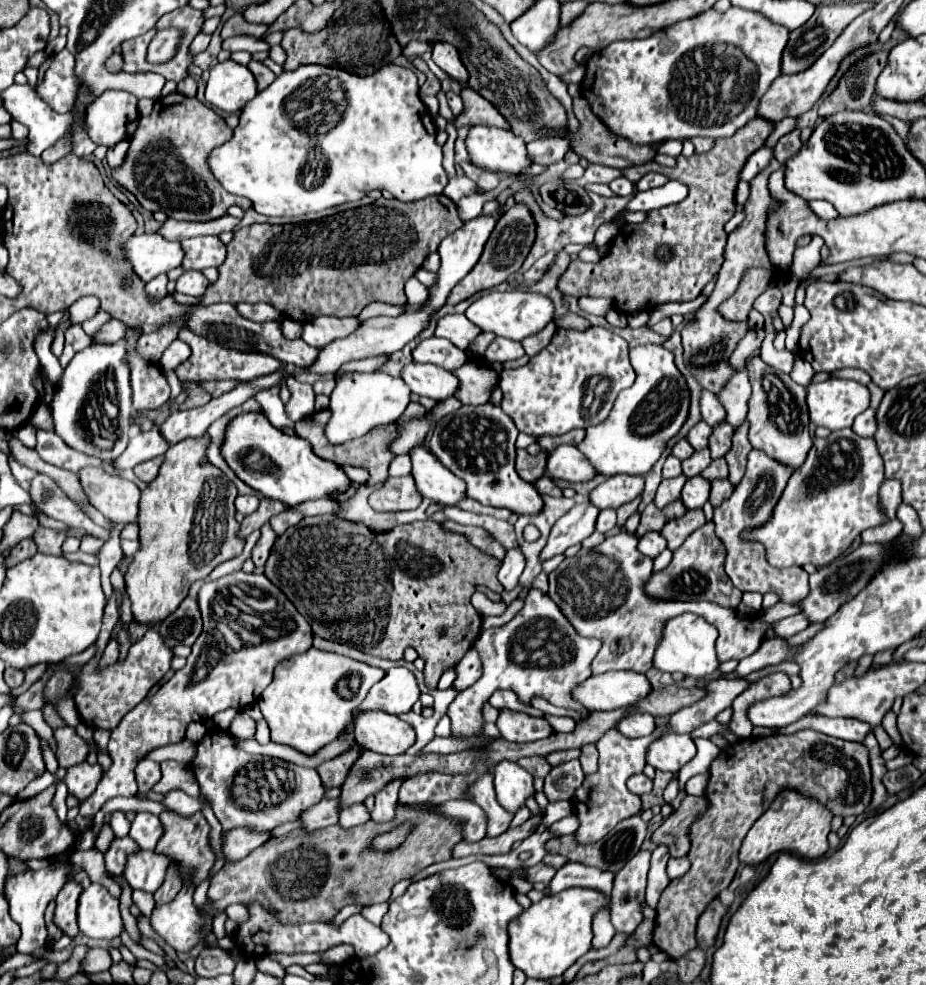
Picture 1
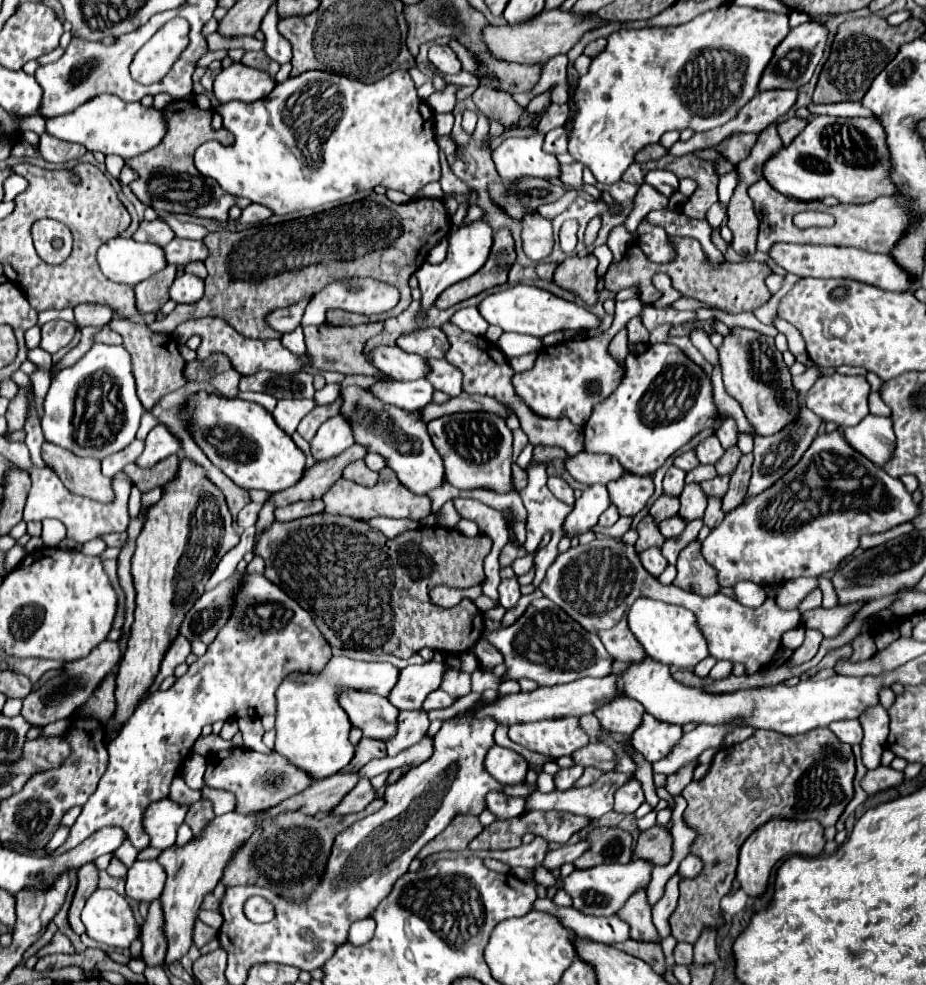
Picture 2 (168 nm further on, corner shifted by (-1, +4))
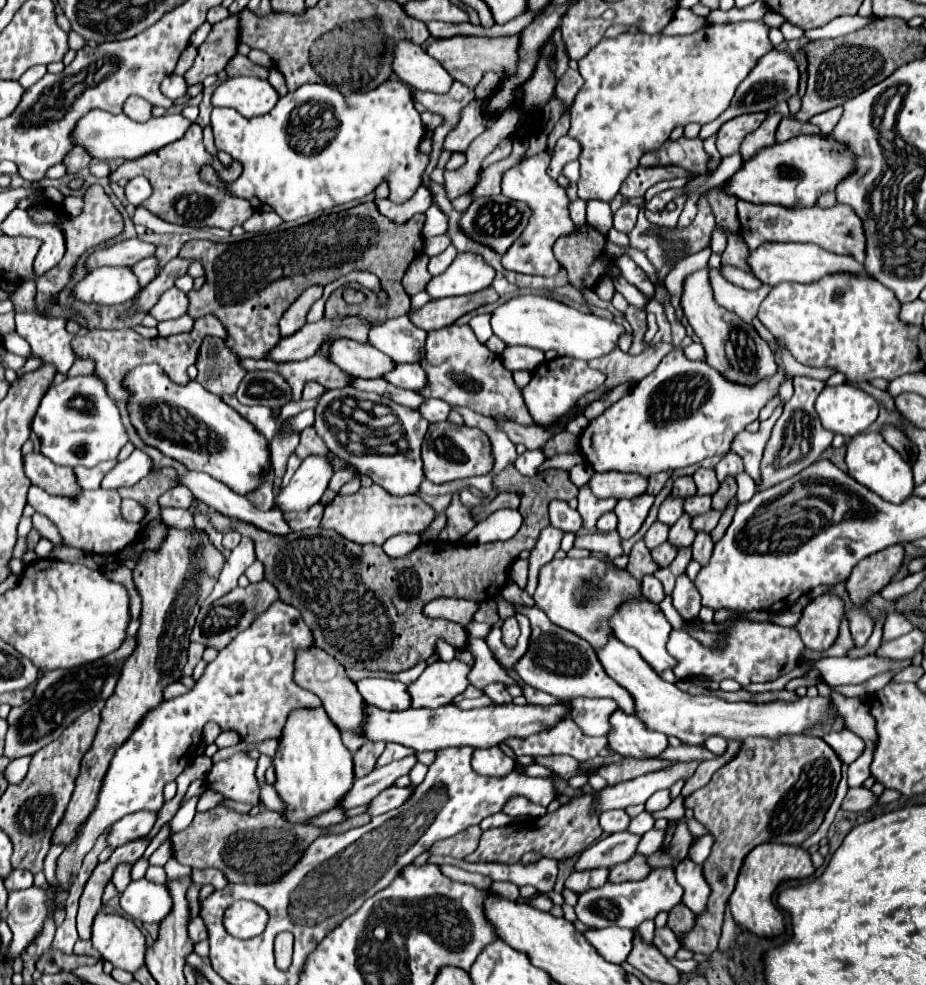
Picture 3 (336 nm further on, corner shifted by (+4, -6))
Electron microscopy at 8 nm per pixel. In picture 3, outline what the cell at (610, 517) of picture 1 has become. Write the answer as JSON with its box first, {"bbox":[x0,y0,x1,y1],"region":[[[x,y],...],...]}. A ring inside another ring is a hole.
{"bbox":[596,511,616,533],"region":[[[614,511],[604,513],[604,515],[598,519],[596,529],[602,531],[602,533],[610,533],[610,531],[614,531],[614,529],[616,529],[616,513],[614,513]]]}

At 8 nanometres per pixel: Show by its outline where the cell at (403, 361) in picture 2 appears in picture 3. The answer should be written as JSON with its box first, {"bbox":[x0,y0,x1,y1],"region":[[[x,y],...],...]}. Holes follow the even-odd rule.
{"bbox":[326,339,394,379],"region":[[[336,339],[330,343],[326,359],[346,371],[352,377],[378,379],[384,377],[394,367],[394,361],[386,359],[384,353],[376,351],[368,343],[358,343],[352,339]]]}

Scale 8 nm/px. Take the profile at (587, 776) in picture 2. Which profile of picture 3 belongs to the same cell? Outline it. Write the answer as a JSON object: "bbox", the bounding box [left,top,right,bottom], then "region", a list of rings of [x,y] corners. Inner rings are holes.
{"bbox":[466,793,602,863],"region":[[[586,793],[584,797],[572,799],[568,805],[562,805],[554,813],[546,813],[540,819],[522,819],[514,821],[506,827],[488,829],[480,837],[478,849],[466,857],[470,863],[518,863],[520,857],[528,851],[538,851],[544,857],[564,861],[570,859],[584,849],[588,849],[598,837],[602,835],[598,825],[598,815],[592,811],[592,795]]]}

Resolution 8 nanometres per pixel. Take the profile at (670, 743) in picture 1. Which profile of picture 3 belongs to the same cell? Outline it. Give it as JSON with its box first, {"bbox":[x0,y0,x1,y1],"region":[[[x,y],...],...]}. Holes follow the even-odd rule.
{"bbox":[608,709,668,759],"region":[[[616,709],[610,715],[610,731],[608,743],[614,753],[630,755],[636,759],[650,759],[660,755],[668,747],[666,735],[660,735],[644,725],[638,717],[626,715],[624,711]]]}

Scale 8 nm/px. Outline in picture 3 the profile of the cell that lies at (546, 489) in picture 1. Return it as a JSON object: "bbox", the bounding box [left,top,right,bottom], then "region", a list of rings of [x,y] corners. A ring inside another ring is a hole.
{"bbox":[550,501,582,533],"region":[[[564,501],[550,503],[550,525],[560,531],[578,533],[582,529],[582,517],[576,509],[570,509]]]}

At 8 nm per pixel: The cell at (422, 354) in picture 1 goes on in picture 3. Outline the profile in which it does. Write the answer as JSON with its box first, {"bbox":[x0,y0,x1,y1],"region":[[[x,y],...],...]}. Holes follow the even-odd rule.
{"bbox":[368,315,426,363],"region":[[[406,315],[398,319],[388,319],[372,327],[368,333],[368,343],[396,363],[420,361],[424,339],[426,333],[414,327]]]}

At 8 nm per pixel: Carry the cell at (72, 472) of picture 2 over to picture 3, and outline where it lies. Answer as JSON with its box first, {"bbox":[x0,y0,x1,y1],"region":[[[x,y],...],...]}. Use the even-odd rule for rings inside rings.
{"bbox":[24,453,80,497],"region":[[[42,453],[24,455],[24,473],[32,485],[44,489],[50,495],[72,497],[80,493],[80,487],[76,487],[76,477],[72,467],[54,465]]]}

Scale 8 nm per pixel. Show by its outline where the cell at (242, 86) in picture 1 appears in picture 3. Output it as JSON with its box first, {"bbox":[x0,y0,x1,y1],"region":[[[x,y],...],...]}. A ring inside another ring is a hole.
{"bbox":[212,77,278,117],"region":[[[234,77],[224,81],[212,95],[214,107],[236,109],[244,117],[258,117],[268,113],[278,101],[276,89],[258,77]]]}

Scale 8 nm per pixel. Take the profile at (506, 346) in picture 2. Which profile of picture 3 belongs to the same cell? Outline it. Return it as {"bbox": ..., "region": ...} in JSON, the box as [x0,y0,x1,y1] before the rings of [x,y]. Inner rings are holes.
{"bbox":[502,347,544,371],"region":[[[506,347],[502,351],[502,363],[508,371],[534,371],[544,361],[544,351],[532,347]]]}

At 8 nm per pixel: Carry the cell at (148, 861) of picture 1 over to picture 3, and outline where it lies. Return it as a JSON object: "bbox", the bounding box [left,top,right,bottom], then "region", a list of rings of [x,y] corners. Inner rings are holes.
{"bbox":[120,879,172,923],"region":[[[138,879],[120,895],[120,905],[126,915],[142,923],[160,923],[172,911],[172,897],[166,885]]]}

